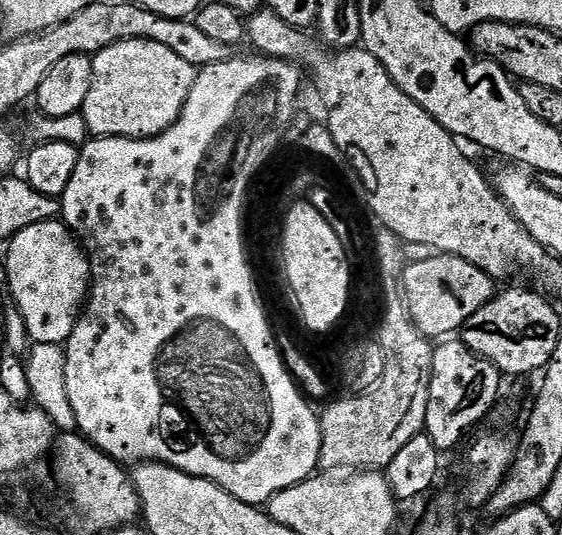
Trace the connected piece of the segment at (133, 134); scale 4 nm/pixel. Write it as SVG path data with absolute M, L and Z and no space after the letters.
M136 38L126 42L116 42L100 52L92 55L93 83L91 92L87 92L87 100L83 100L81 115L87 124L90 135L98 138L154 138L159 136L183 112L183 104L187 104L187 96L197 79L198 67L187 64L183 56L171 52L158 42L146 38Z

